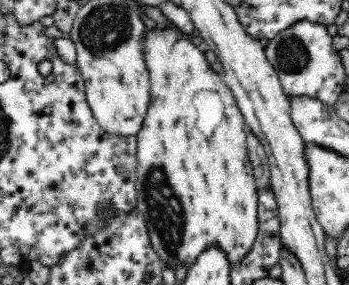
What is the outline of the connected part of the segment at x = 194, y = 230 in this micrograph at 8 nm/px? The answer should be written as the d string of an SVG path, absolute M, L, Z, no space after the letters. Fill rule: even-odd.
M175 23L167 24L165 28L146 28L142 38L144 59L146 60L146 67L149 71L150 78L150 101L148 102L148 109L144 116L141 130L137 132L136 138L138 144L136 146L136 159L138 162L137 168L137 187L138 198L137 206L138 211L144 216L149 229L149 236L151 237L151 244L153 249L159 253L159 259L162 264L167 264L173 268L177 263L183 261L187 268L194 261L194 258L209 245L219 243L229 259L231 264L236 263L252 246L258 233L258 192L254 179L254 172L250 158L247 152L247 127L244 116L239 110L235 95L231 89L226 85L226 82L221 78L221 74L207 61L206 51L204 47L197 46L189 40L189 34L181 31Z

